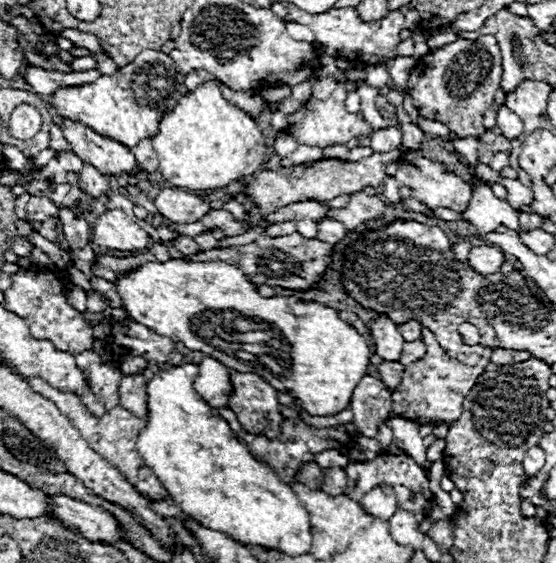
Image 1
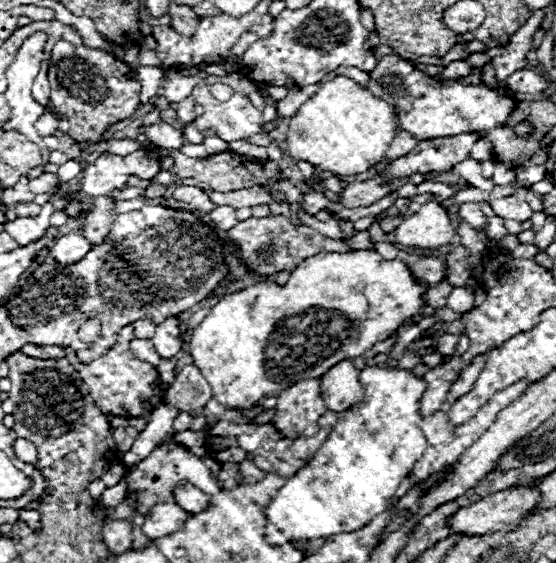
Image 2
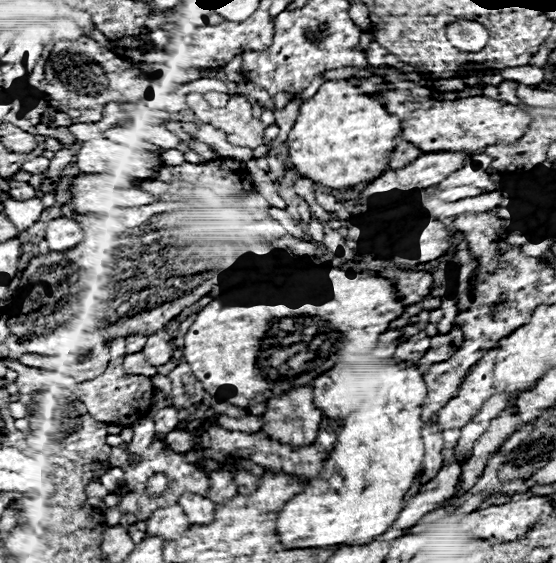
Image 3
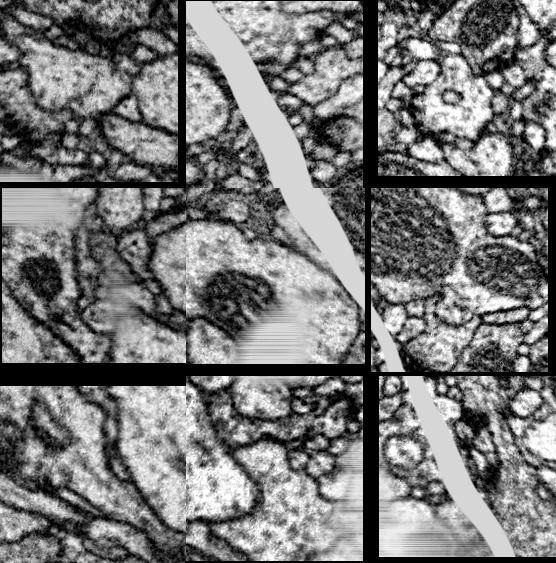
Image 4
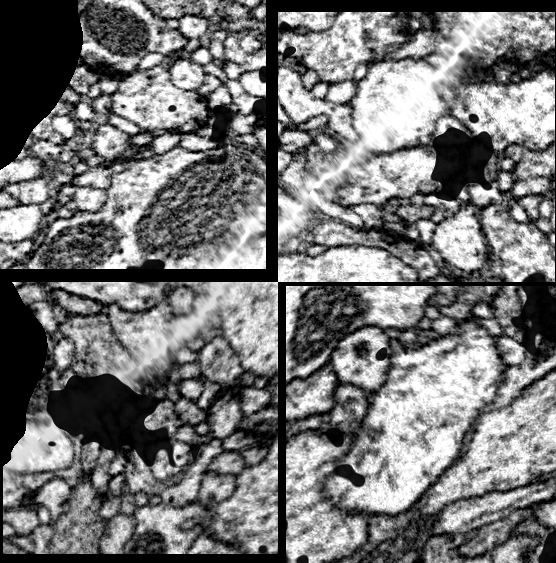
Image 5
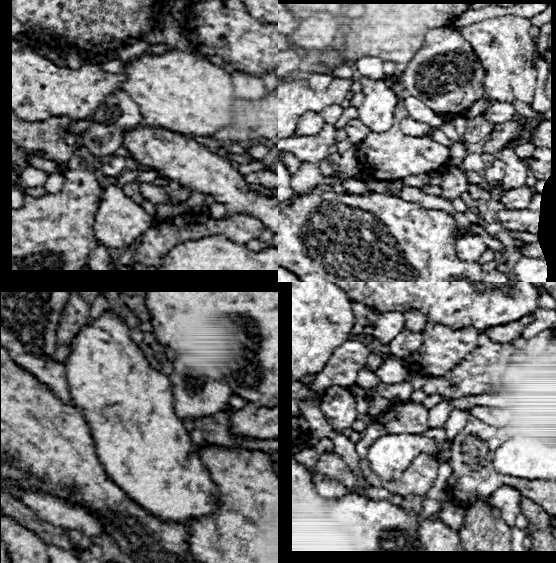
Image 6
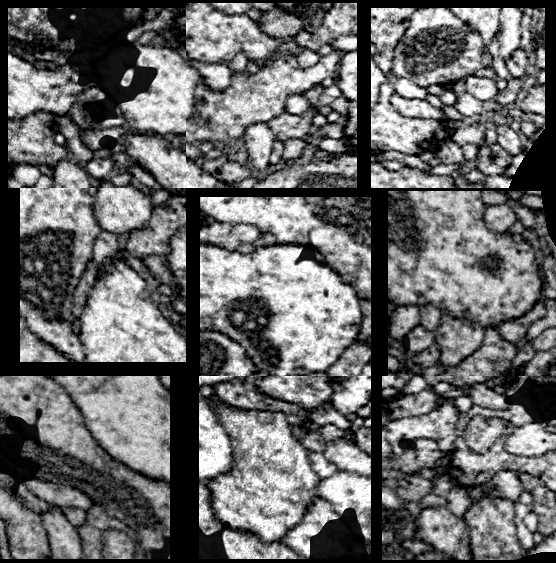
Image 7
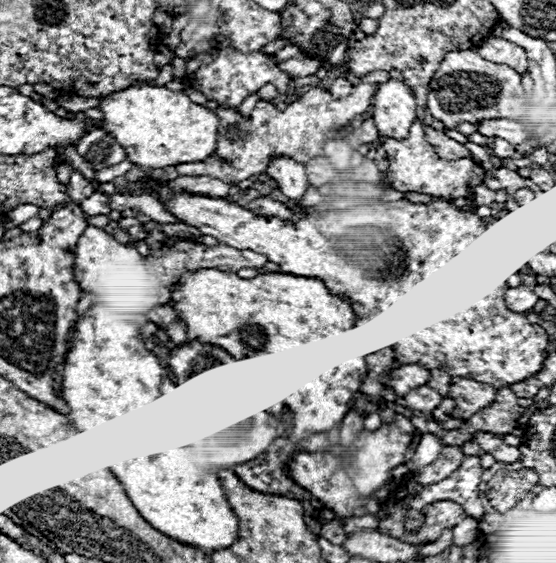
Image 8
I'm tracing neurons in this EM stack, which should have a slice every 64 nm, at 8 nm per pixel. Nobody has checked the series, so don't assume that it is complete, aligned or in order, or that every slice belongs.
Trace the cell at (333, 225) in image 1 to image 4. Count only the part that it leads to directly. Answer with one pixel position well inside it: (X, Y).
(324, 172)

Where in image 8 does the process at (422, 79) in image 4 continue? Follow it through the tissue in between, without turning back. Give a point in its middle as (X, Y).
(395, 107)

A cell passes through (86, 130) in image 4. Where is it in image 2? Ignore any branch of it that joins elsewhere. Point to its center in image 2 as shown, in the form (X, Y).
(469, 171)

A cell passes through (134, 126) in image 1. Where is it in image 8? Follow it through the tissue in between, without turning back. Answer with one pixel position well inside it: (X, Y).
(19, 126)

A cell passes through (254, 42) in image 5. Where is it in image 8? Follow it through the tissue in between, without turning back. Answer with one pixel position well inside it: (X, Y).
(342, 87)

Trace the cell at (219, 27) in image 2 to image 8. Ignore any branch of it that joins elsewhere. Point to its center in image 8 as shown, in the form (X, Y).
(233, 13)

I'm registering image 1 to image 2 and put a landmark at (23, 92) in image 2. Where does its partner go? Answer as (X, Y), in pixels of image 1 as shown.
(525, 85)

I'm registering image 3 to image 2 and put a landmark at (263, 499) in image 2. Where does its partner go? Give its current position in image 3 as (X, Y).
(266, 510)

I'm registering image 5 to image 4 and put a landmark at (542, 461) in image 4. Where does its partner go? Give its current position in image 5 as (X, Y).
(57, 474)

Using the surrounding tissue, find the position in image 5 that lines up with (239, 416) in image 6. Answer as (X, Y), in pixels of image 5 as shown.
(315, 389)

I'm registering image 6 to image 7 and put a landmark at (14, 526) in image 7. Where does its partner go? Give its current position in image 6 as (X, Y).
(12, 548)

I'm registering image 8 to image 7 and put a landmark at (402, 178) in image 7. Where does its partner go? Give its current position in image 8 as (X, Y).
(434, 221)

